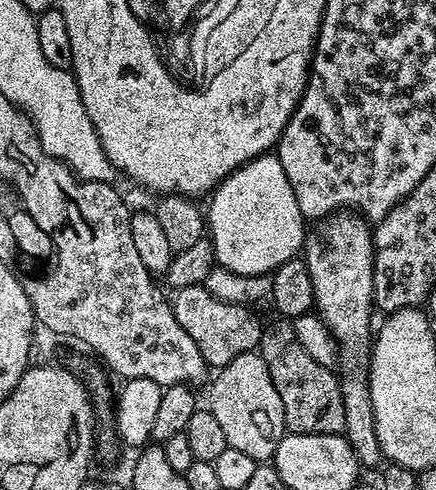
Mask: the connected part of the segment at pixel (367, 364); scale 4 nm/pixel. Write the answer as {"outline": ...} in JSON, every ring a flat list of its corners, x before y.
{"outline":[[344,209,337,211,333,215,328,215,326,219,318,220,315,232,308,234,305,239,305,246,301,252,302,258,307,261,307,268,309,269,309,277,313,280,313,297,315,298,314,310,317,312,323,324,330,329,332,337,339,345,339,362,337,364,337,374,339,376,339,384,341,385,341,395,345,401,345,429,343,434,347,436,347,440,353,445,353,453,359,458,360,464,364,468,375,467,378,468,384,462,383,450,381,449,381,441,377,439,377,421,373,421,373,397,371,390,367,384,367,378,371,376,371,349,373,346,373,327,371,331,371,311,376,310,375,305,375,290,373,289,373,269,375,268,375,237,373,234,373,227,368,220,364,219,362,215,350,210]]}

